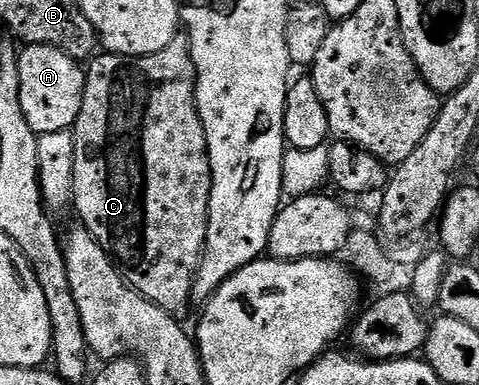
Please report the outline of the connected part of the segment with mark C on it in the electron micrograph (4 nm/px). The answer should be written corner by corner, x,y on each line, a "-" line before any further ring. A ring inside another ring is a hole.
179,32
164,48
155,54
139,58
125,58
122,54
109,52
99,53
89,63
86,70
86,87
84,88
84,104
80,104
80,116
76,116
72,133
74,136
74,189
72,191
73,209
78,209
81,225
104,248
104,252
122,271
127,286
140,292
152,304
164,308
164,312
182,316
192,306
194,278
198,275
198,265
202,263
202,250
206,247
206,233
210,219
210,193
212,192
212,172
210,157
206,143
206,129
200,120
200,112
196,104
194,89
196,88
196,68
192,64
190,39
185,33

